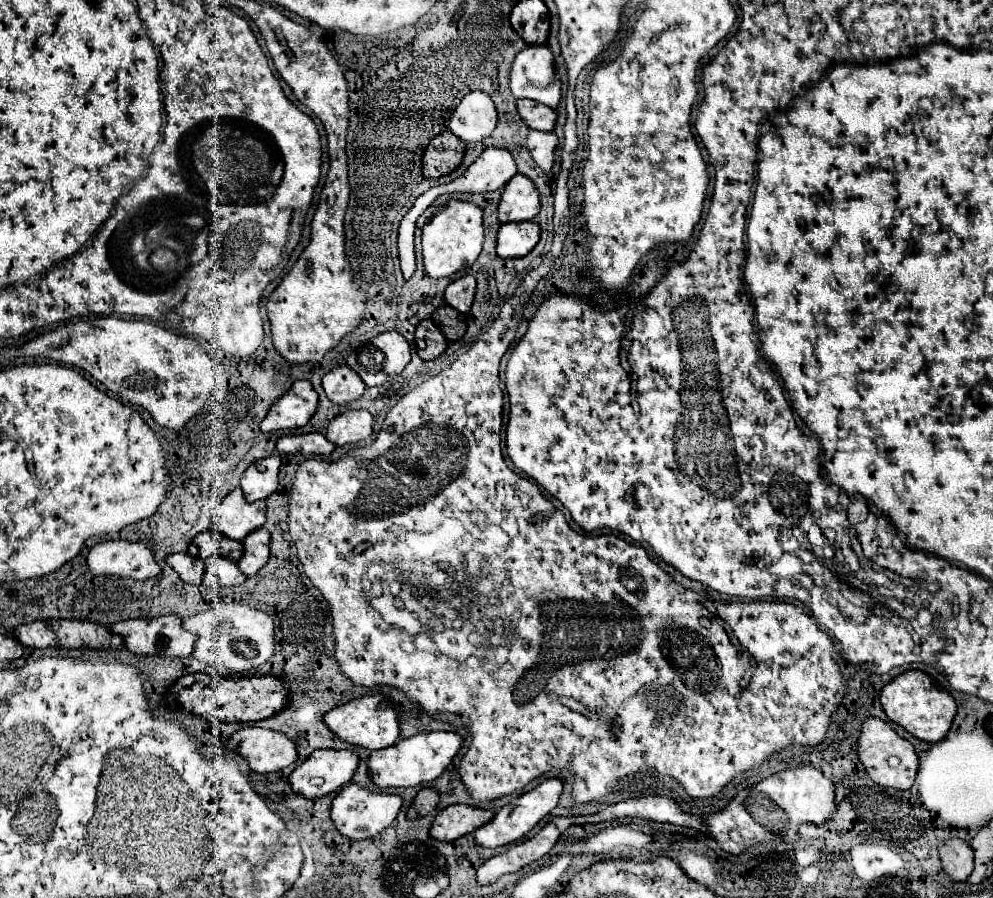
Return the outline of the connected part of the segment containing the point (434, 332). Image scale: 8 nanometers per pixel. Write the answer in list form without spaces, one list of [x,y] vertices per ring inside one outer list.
[[[425,319],[417,325],[415,345],[417,345],[417,355],[429,361],[439,357],[447,349],[447,339],[443,337],[443,333],[437,329],[437,325],[431,319]]]

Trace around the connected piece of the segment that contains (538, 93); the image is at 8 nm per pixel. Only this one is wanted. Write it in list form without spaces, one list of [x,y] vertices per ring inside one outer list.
[[[529,45],[513,61],[511,93],[555,109],[561,101],[561,81],[555,77],[553,55],[547,45]]]

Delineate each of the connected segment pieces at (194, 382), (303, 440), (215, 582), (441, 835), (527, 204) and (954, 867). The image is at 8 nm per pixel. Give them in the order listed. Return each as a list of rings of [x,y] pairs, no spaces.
[[[117,317],[77,321],[75,325],[63,325],[63,329],[47,333],[23,347],[25,355],[51,357],[53,361],[87,371],[123,401],[147,409],[155,423],[167,429],[181,429],[197,415],[215,389],[217,377],[223,373],[223,363],[213,361],[193,337],[175,335],[149,321],[127,321]]]
[[[321,433],[285,435],[277,441],[277,451],[281,455],[331,455],[333,449],[335,445]]]
[[[209,557],[205,559],[205,575],[203,583],[209,587],[227,587],[227,585],[241,585],[245,583],[247,575],[243,575],[235,561],[227,557]]]
[[[449,805],[437,813],[431,827],[431,837],[439,841],[455,841],[475,831],[483,823],[489,823],[493,815],[495,811],[491,809],[469,807],[469,805]]]
[[[515,175],[503,189],[497,213],[501,223],[533,219],[539,213],[539,193],[535,185],[525,175]]]
[[[949,839],[939,845],[941,863],[947,875],[955,881],[965,881],[973,871],[973,851],[963,839]]]

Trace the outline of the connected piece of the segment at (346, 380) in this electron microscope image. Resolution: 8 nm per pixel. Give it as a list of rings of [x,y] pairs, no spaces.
[[[341,365],[323,377],[323,389],[335,405],[345,405],[363,395],[365,383],[347,365]]]

